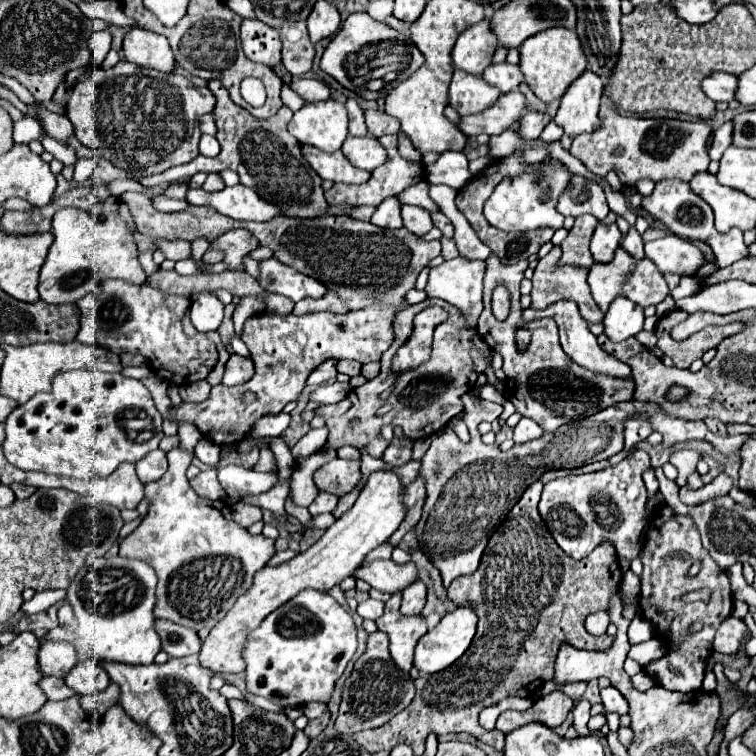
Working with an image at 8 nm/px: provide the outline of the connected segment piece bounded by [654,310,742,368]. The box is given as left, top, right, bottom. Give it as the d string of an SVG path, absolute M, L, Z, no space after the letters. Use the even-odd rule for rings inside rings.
M668 312L666 316L662 316L656 324L656 336L658 336L658 348L670 356L674 360L674 366L676 368L688 368L696 358L702 358L702 354L706 350L710 350L712 346L718 346L722 338L726 336L732 336L736 332L740 332L740 324L730 324L726 328L714 328L714 326L708 326L692 336L688 336L686 340L674 340L670 336L670 330L680 322L680 316L682 318L688 318L686 312Z

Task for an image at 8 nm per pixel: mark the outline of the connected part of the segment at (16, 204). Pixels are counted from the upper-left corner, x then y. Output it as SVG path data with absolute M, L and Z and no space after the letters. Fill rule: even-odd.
M10 198L10 200L6 200L6 202L2 204L2 208L8 208L8 210L22 210L22 212L28 212L28 210L34 210L36 206L34 206L34 204L30 204L30 202L26 202L26 200L22 200L22 198Z

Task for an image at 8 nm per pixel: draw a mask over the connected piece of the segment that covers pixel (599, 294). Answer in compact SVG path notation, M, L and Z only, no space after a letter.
M618 248L616 250L616 256L614 256L614 260L612 262L608 262L608 264L594 264L592 268L590 268L590 272L588 272L588 284L590 284L590 290L592 290L592 296L594 296L594 300L596 300L596 304L598 304L598 308L602 310L602 312L606 312L608 310L608 306L610 306L610 302L616 298L616 296L626 296L626 298L630 298L632 302L636 302L638 306L642 306L642 308L646 308L646 306L656 306L656 304L660 304L664 298L666 298L666 294L670 292L668 290L668 284L666 284L666 280L664 280L664 276L662 276L662 272L656 268L656 264L652 262L652 260L648 260L648 258L632 258L626 250L622 250L622 248Z

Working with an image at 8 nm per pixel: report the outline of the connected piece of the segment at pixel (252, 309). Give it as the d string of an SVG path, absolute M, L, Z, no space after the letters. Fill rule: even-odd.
M242 298L238 304L236 304L236 310L234 310L234 328L236 328L236 334L242 332L242 324L264 310L264 302L260 302L258 298Z

